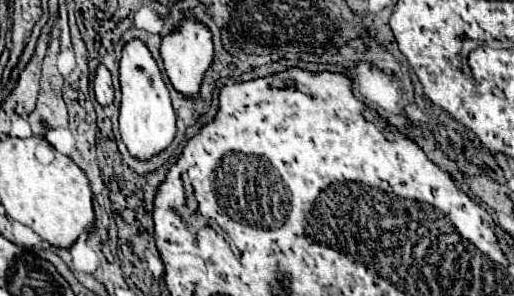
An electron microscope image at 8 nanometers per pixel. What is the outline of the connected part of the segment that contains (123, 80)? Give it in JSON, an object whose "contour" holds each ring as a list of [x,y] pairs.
{"contour":[[[130,39],[122,49],[120,59],[120,135],[130,151],[138,159],[150,159],[154,153],[166,149],[176,135],[176,113],[172,109],[170,91],[162,77],[162,71],[142,39]]]}

